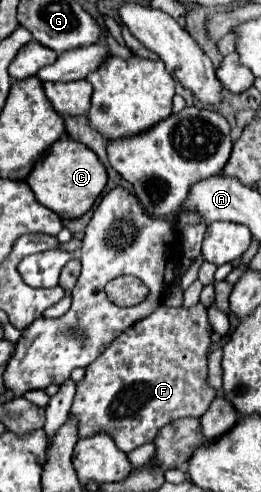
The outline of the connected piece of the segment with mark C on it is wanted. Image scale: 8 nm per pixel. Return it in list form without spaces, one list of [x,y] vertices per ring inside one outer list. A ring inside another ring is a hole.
[[[60,138],[40,156],[26,182],[42,206],[50,208],[60,218],[80,218],[94,206],[96,198],[104,190],[106,170],[88,146],[72,138]]]

